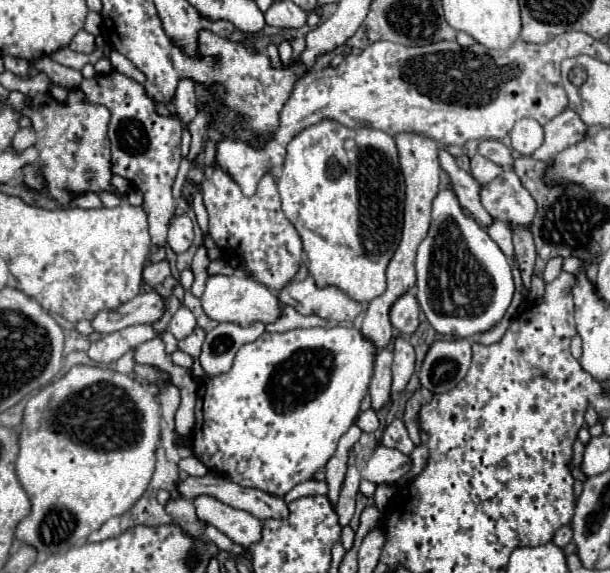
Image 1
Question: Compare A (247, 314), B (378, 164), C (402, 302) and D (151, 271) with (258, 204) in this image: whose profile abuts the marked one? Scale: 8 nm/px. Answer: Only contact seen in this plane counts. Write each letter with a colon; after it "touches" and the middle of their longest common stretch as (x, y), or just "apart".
A: touches (262, 283)
B: touches (289, 219)
C: apart
D: apart

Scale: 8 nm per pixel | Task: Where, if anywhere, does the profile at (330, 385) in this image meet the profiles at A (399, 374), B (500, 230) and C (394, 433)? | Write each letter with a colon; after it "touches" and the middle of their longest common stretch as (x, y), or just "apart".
A: apart
B: apart
C: apart

